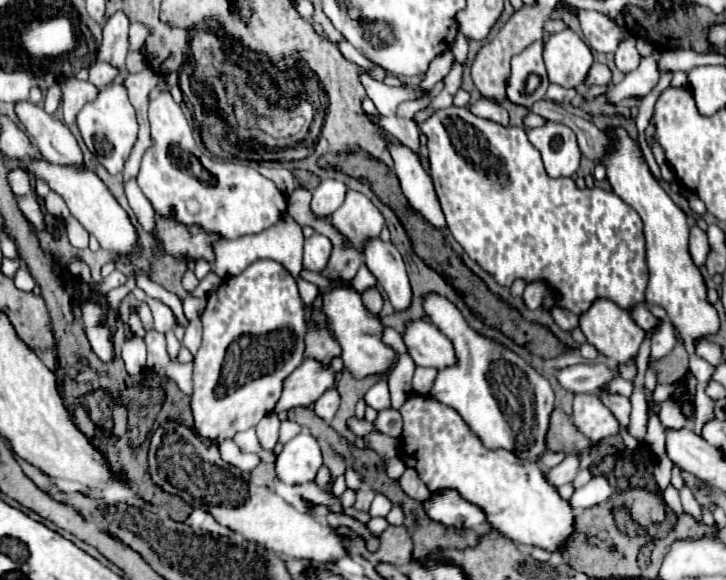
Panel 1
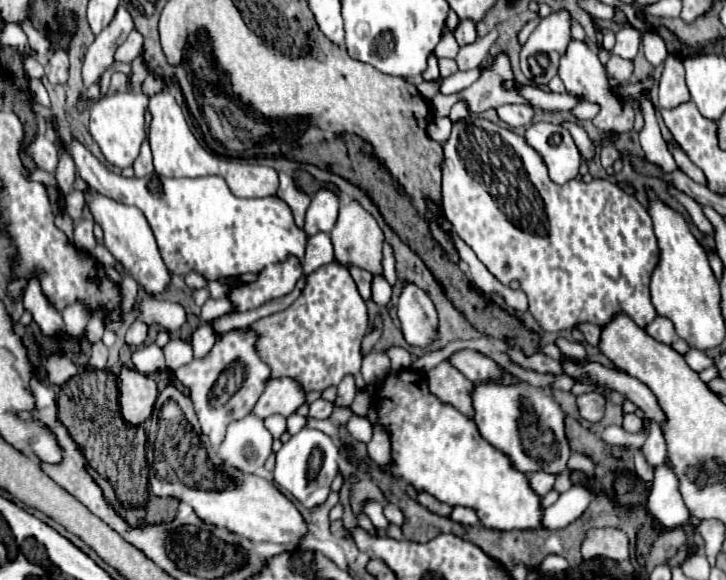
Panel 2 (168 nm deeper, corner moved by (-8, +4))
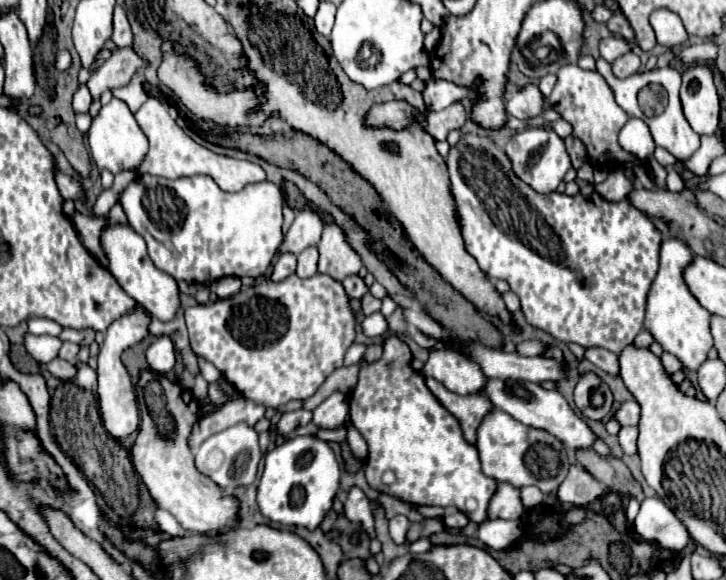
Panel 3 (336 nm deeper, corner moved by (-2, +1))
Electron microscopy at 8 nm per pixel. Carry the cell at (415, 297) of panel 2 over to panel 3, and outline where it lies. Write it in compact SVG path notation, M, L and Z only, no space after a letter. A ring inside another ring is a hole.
M414 332L412 338L430 352L430 358L422 370L424 376L436 378L448 390L462 396L484 392L486 378L480 372L480 368L476 368L476 364L468 364L468 360L460 360L460 356L456 356L456 352L450 352L450 350L444 350L444 352L434 350L432 340L422 332Z

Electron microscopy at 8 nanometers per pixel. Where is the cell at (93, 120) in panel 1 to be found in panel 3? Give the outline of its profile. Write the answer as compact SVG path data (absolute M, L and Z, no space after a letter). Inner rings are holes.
M112 98L106 106L102 106L100 114L92 120L92 126L88 130L88 142L96 166L100 170L110 170L112 174L118 174L122 170L138 170L148 152L148 138L138 128L130 108L118 98Z

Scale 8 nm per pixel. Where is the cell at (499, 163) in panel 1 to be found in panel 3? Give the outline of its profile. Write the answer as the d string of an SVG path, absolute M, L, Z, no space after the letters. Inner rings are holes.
M464 134L462 140L458 142L458 146L450 148L448 154L448 172L450 172L450 182L452 182L452 194L456 198L456 206L458 206L458 218L462 224L462 238L466 242L468 252L472 252L472 256L478 260L480 268L492 278L492 280L506 280L512 288L512 292L518 294L518 298L522 300L522 312L526 316L526 320L544 330L546 334L554 336L556 340L564 342L564 344L580 344L582 348L606 348L614 354L620 354L628 344L632 344L634 336L640 332L642 322L644 322L644 306L646 306L646 296L650 290L650 284L658 272L658 252L660 252L660 244L662 244L662 234L660 230L652 224L652 220L648 216L644 216L638 208L634 208L632 204L628 204L628 200L620 200L620 202L608 202L600 196L566 196L566 194L558 194L558 192L550 192L548 196L540 196L538 192L532 192L532 188L528 188L528 184L524 184L522 180L516 180L516 176L512 176L512 166L508 164L508 156L504 156L504 152L486 136L476 136L476 134Z

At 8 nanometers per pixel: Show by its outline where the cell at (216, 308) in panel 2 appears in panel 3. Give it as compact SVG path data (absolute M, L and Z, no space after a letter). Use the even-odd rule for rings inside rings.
M296 274L284 278L282 282L264 280L226 300L186 308L184 318L194 354L212 362L242 396L266 408L284 406L290 400L310 398L312 394L308 392L308 386L316 392L320 384L342 366L344 354L356 336L356 314L348 304L342 284L320 274L308 280L300 280Z

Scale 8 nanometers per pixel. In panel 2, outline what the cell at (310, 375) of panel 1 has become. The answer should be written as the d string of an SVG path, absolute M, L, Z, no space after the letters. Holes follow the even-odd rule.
M278 377L272 379L266 387L266 393L262 393L258 405L254 407L254 415L266 419L268 415L280 413L284 417L296 413L306 403L306 391L296 379L290 377Z

